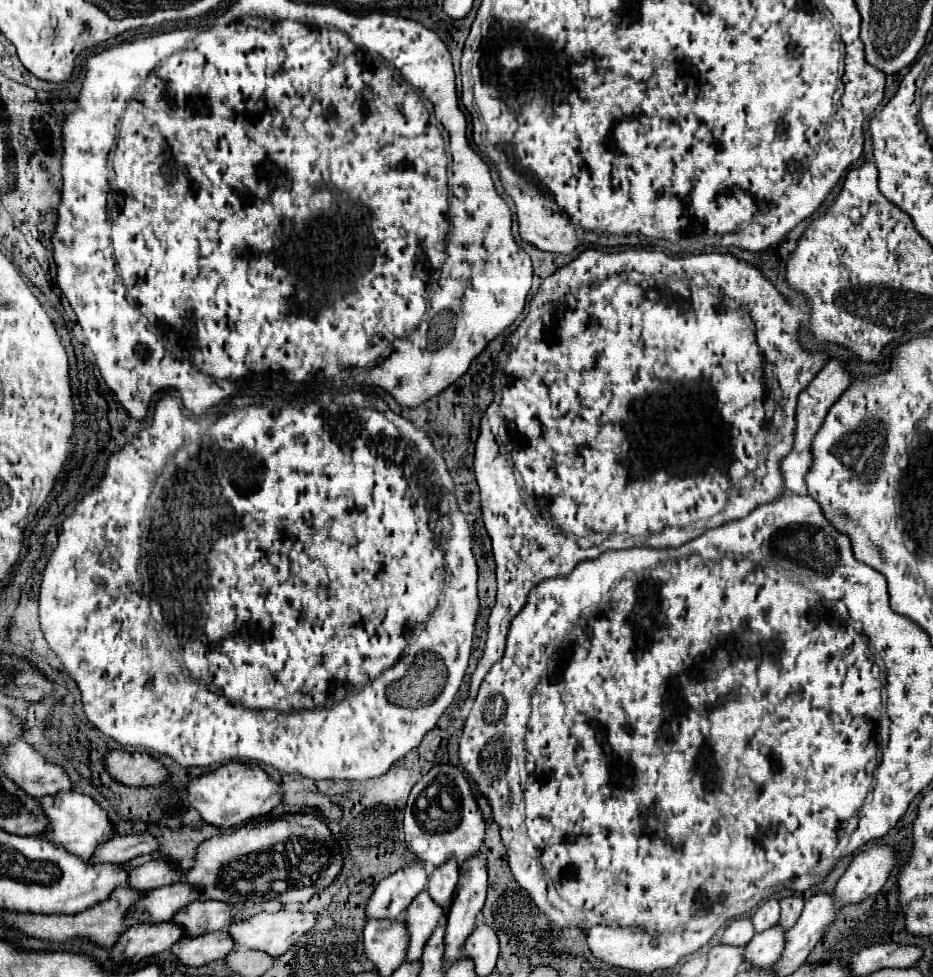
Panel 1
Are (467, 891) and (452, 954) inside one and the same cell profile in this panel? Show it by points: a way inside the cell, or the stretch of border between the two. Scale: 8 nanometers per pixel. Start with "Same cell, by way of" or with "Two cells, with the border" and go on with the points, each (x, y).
Same cell, by way of (457, 923)

